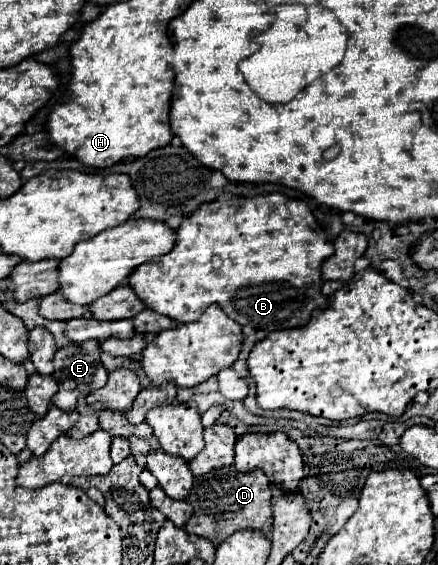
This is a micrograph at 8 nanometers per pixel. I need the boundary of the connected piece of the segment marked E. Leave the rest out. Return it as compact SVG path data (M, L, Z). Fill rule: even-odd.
M95 339L91 341L83 341L83 343L69 343L57 349L53 365L53 377L59 381L59 391L55 393L55 397L51 399L55 407L63 409L63 411L73 411L75 403L81 395L89 395L95 389L101 389L107 383L107 371L101 363L101 343Z

